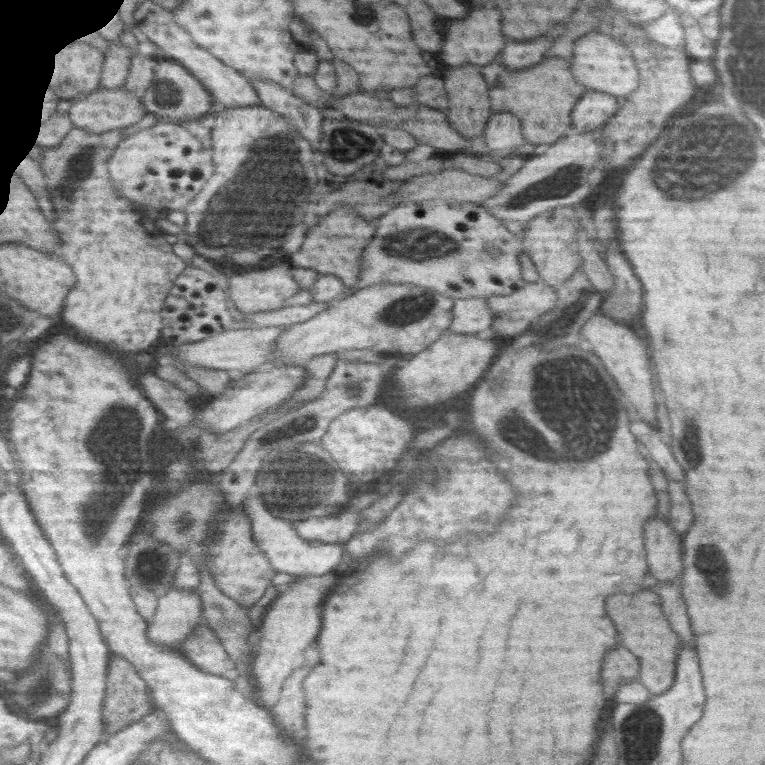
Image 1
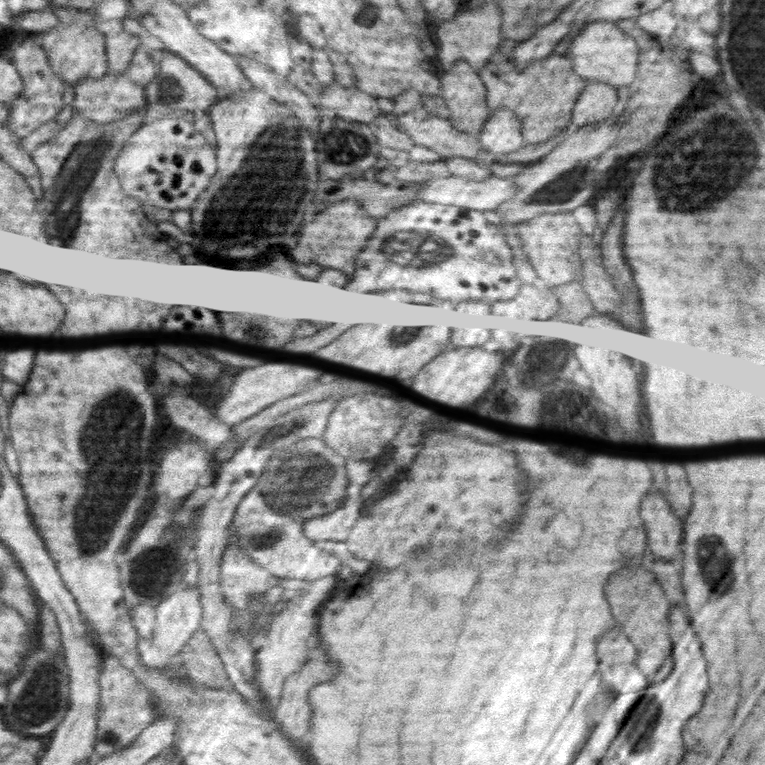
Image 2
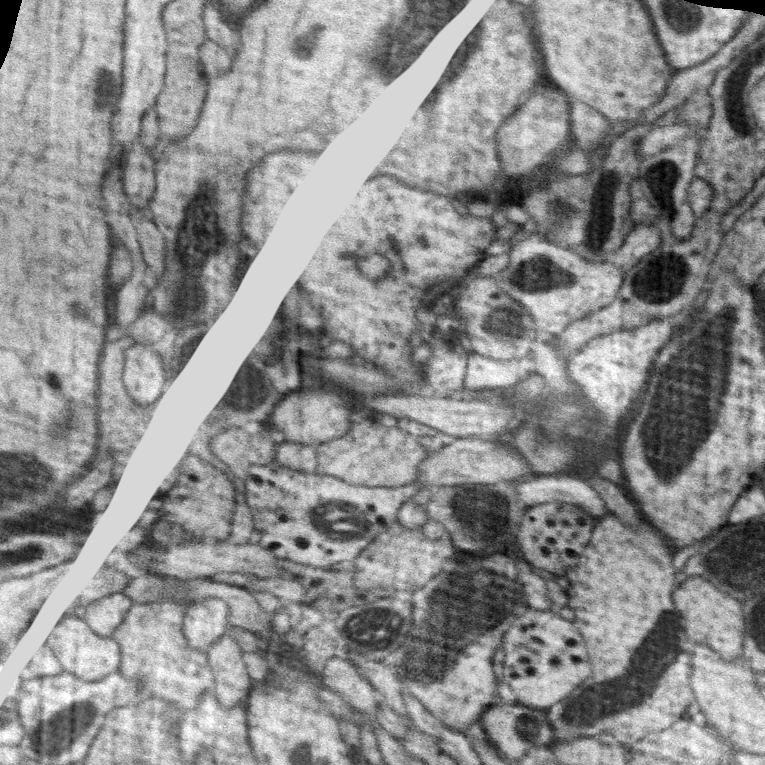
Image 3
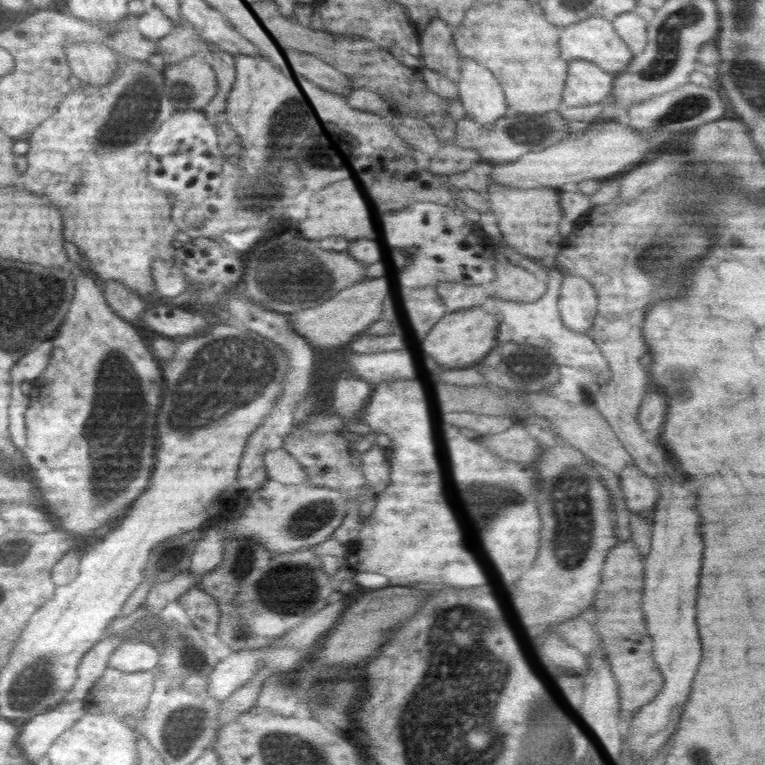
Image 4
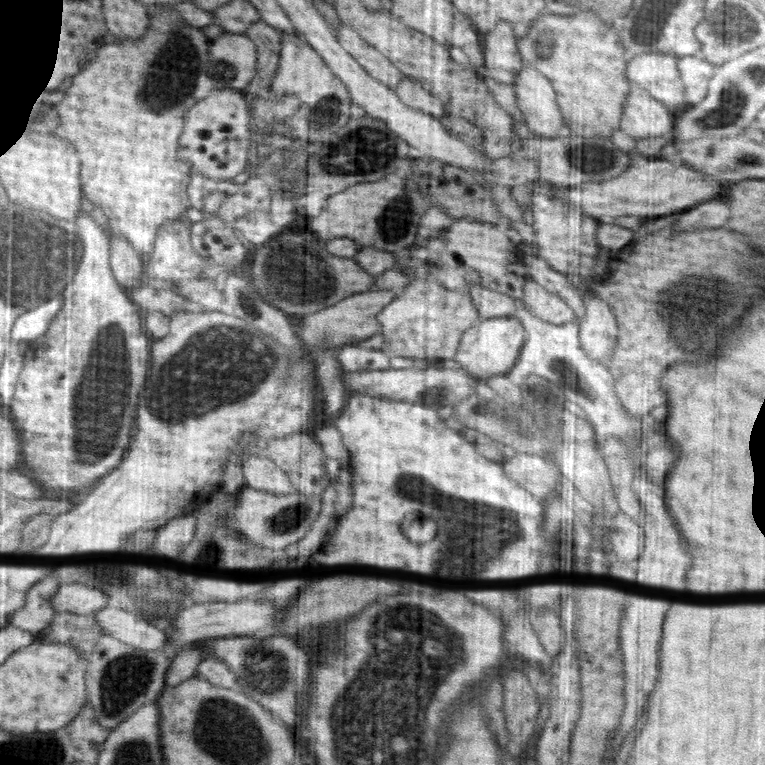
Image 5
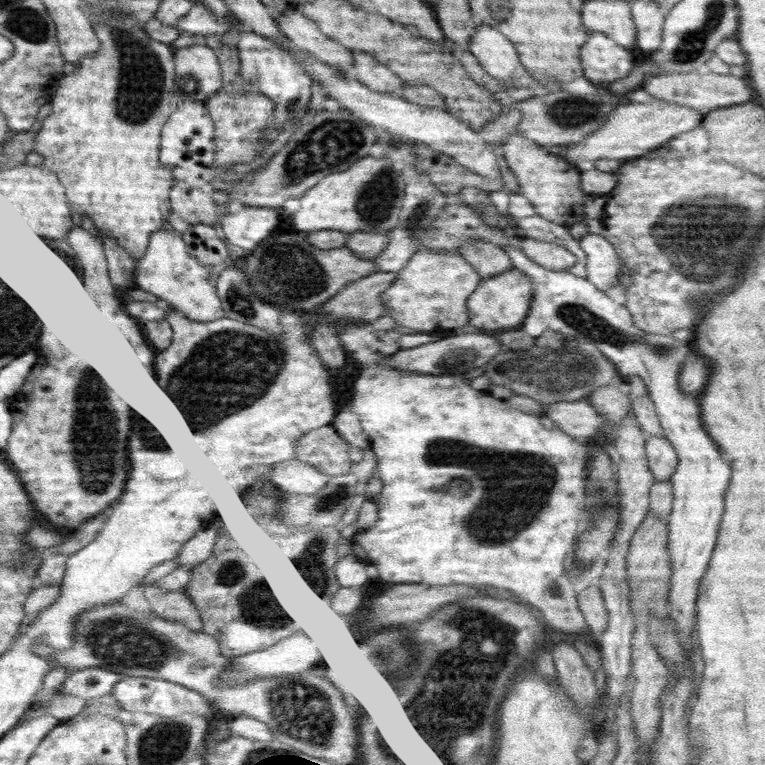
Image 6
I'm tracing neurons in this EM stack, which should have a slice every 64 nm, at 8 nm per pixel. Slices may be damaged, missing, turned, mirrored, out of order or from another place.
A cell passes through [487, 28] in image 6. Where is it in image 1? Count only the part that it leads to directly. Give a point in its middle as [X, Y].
[504, 132]

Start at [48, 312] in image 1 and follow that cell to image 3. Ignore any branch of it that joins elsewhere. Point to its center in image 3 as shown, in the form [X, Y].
[713, 617]

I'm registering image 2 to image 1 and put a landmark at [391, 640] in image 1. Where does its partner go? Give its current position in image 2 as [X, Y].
[389, 646]

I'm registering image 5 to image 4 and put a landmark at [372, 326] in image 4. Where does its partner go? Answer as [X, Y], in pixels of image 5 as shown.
[360, 341]

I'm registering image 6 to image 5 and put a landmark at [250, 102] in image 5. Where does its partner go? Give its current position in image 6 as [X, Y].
[217, 111]

